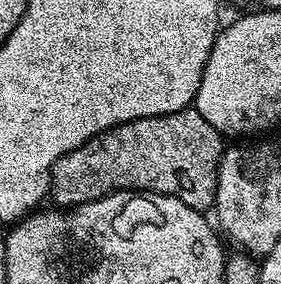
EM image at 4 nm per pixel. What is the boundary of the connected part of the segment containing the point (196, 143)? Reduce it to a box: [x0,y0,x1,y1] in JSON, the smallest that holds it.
[50,109,225,213]

